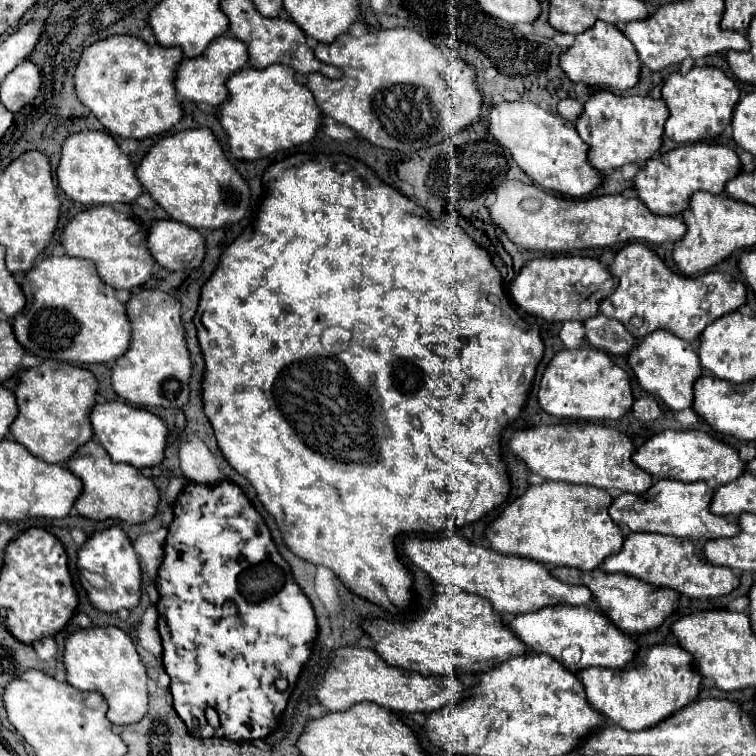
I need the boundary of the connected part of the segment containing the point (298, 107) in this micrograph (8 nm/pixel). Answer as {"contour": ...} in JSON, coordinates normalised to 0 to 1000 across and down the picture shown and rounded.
{"contour":[[[358,85],[348,93],[324,87],[300,103],[298,116],[300,116],[300,132],[290,140],[287,159],[300,177],[303,201],[311,209],[340,212],[340,209],[351,209],[366,198],[380,198],[385,193],[393,193],[393,190],[401,190],[401,188],[409,188],[417,183],[422,161],[425,161],[425,148],[417,140],[414,124],[401,111],[396,114],[396,108],[390,106],[390,95],[385,95],[385,90],[380,90],[374,85]]]}

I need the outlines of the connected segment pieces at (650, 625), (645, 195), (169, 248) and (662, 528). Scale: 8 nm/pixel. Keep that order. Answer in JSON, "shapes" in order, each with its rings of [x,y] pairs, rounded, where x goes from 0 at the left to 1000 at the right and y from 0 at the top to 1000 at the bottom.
{"shapes":[[[[787,751],[776,757],[776,767],[774,767],[774,759],[769,757],[769,770],[782,780],[784,796],[792,804],[792,810],[800,812],[819,833],[829,839],[851,839],[851,836],[866,833],[893,807],[893,796],[898,794],[896,783],[856,772],[827,757],[806,759],[806,757]]],[[[906,190],[888,201],[872,204],[864,212],[856,212],[853,220],[843,225],[837,233],[837,249],[843,254],[843,262],[864,280],[864,283],[901,283],[903,275],[909,275],[911,259],[917,254],[933,251],[940,257],[954,257],[959,243],[975,233],[978,228],[978,206],[954,190]]],[[[208,291],[194,307],[194,328],[205,347],[221,357],[242,357],[258,341],[258,354],[271,339],[269,312],[239,294]]],[[[869,635],[851,653],[819,656],[808,667],[806,680],[813,693],[824,693],[824,698],[835,704],[869,704],[869,706],[911,712],[922,717],[975,706],[978,696],[972,690],[964,690],[962,685],[951,685],[938,677],[940,656],[943,656],[943,648],[933,638],[909,640],[898,635]]]]}

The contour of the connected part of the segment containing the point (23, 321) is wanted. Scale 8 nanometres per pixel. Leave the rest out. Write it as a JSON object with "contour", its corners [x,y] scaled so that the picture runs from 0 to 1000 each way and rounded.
{"contour":[[[62,339],[52,344],[52,381],[44,386],[44,397],[17,418],[20,447],[36,466],[81,479],[149,479],[171,460],[171,437],[173,431],[165,418],[165,402],[152,394],[152,384],[128,368],[120,347],[94,339]]]}

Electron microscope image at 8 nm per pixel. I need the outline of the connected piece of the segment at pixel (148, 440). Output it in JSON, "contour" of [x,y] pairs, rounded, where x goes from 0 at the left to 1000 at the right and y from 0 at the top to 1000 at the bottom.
{"contour":[[[147,529],[126,534],[120,540],[118,556],[123,563],[123,582],[142,595],[149,611],[168,611],[176,614],[179,619],[192,619],[192,616],[205,616],[216,608],[221,563],[210,550],[200,548],[197,542],[173,537],[168,532]]]}

